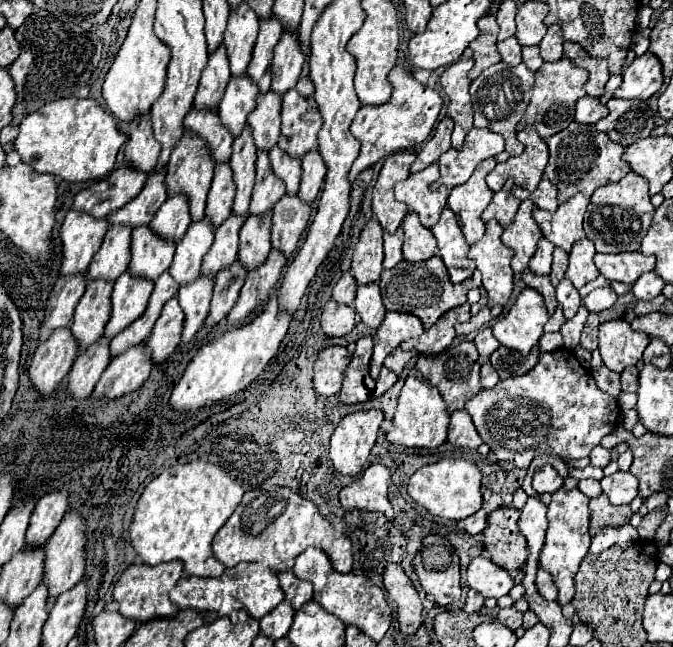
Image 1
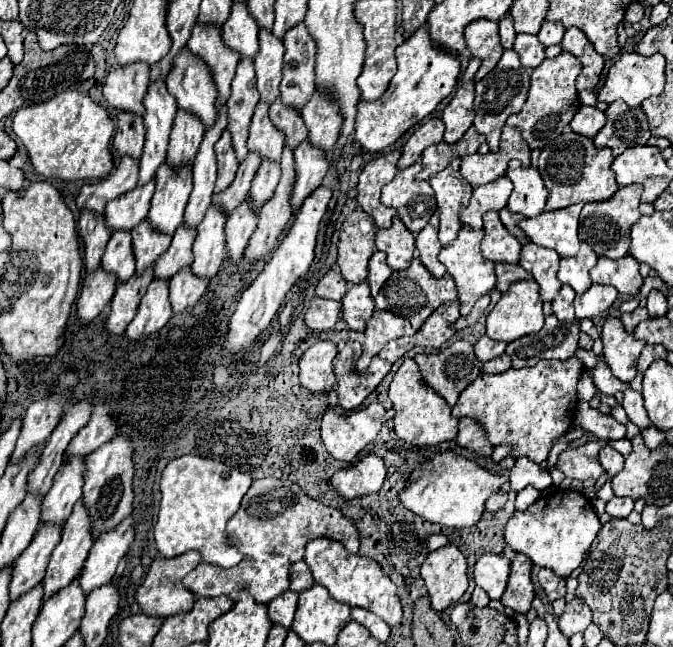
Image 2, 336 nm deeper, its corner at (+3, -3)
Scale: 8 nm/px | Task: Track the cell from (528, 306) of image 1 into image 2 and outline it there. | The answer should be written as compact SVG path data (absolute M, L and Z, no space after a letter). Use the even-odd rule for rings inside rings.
M521 280L501 296L487 316L487 336L491 340L513 342L543 328L543 300L539 298L539 284L535 280Z

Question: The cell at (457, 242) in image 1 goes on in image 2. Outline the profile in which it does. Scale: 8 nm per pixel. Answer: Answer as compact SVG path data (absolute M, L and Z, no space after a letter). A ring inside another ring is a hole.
M435 222L427 224L419 234L417 234L417 250L419 250L419 260L425 264L425 268L435 276L435 278L443 278L445 276L445 266L439 262L439 250L441 250L441 242L437 238L439 228L435 226Z

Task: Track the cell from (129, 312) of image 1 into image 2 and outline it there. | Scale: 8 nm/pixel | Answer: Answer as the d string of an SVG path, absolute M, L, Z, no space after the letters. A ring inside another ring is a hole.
M147 220L135 226L135 230L131 230L131 236L133 236L133 254L137 260L137 274L143 274L147 266L155 266L157 258L165 254L171 244L171 236L153 232Z

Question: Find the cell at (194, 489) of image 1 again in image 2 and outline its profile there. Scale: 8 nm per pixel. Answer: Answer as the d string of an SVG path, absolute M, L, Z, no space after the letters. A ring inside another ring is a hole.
M191 454L171 460L167 464L167 468L163 470L161 506L159 506L159 518L155 524L155 544L157 544L159 554L165 558L175 558L189 550L197 550L201 554L203 562L207 562L207 564L217 564L221 568L233 568L235 564L239 564L243 560L243 556L239 554L237 548L227 546L225 524L237 512L241 498L245 496L249 486L251 486L251 476L247 476L245 472L239 472L235 468L229 468L221 462L205 460L201 456L191 456Z

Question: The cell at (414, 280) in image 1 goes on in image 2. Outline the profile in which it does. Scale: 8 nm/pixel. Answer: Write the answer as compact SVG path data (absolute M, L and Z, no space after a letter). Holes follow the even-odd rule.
M413 258L411 266L401 272L393 272L391 278L383 284L383 290L375 296L375 308L377 310L387 310L393 314L399 314L411 322L415 330L423 326L423 322L447 300L457 300L457 290L455 290L455 280L451 274L445 274L443 278L435 278L429 274L429 270L419 262L419 258Z

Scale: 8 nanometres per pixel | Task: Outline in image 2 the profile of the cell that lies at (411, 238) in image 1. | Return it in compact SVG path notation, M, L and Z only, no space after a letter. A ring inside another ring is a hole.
M395 216L391 228L377 230L375 246L377 250L383 250L387 254L387 264L393 270L405 270L413 260L415 238L405 228L405 224Z

